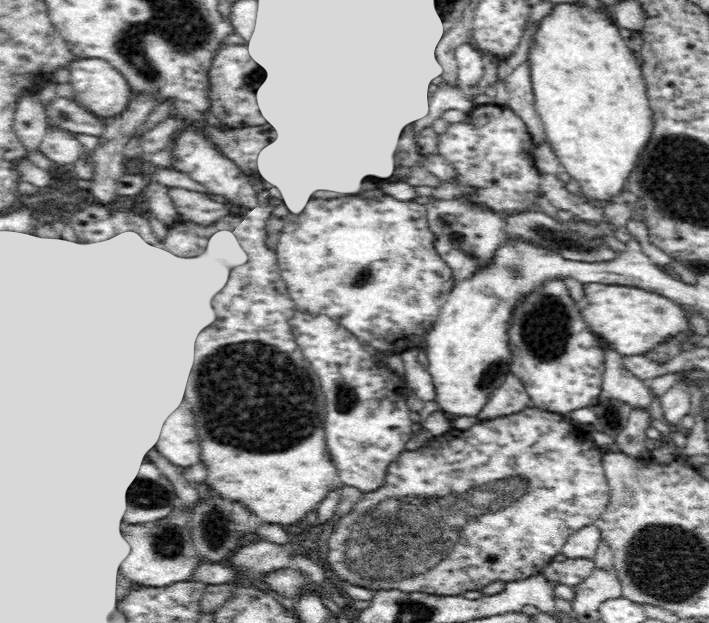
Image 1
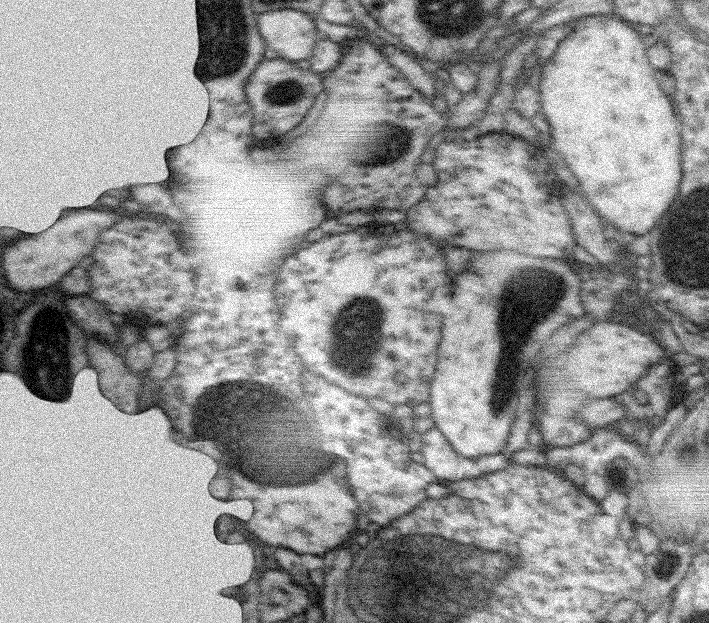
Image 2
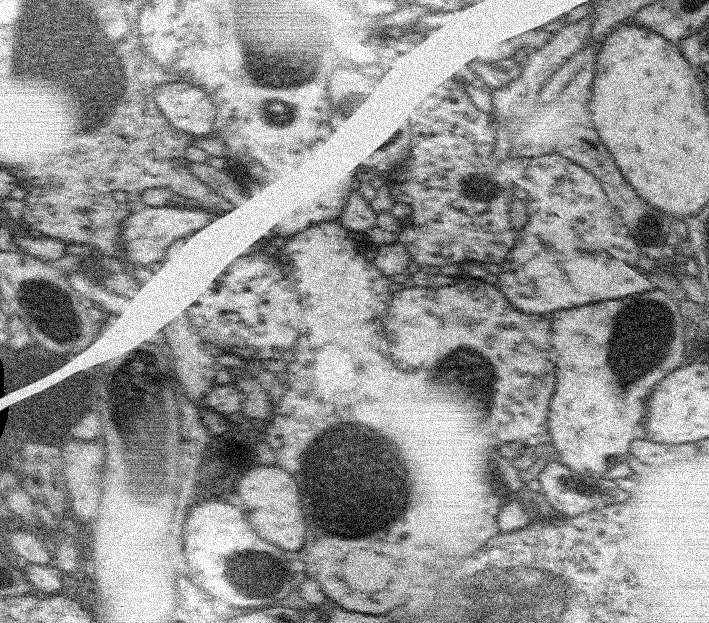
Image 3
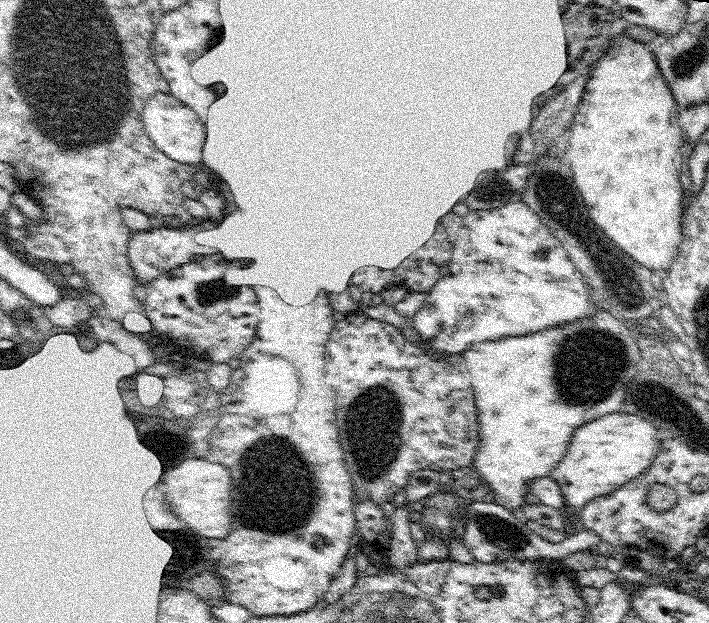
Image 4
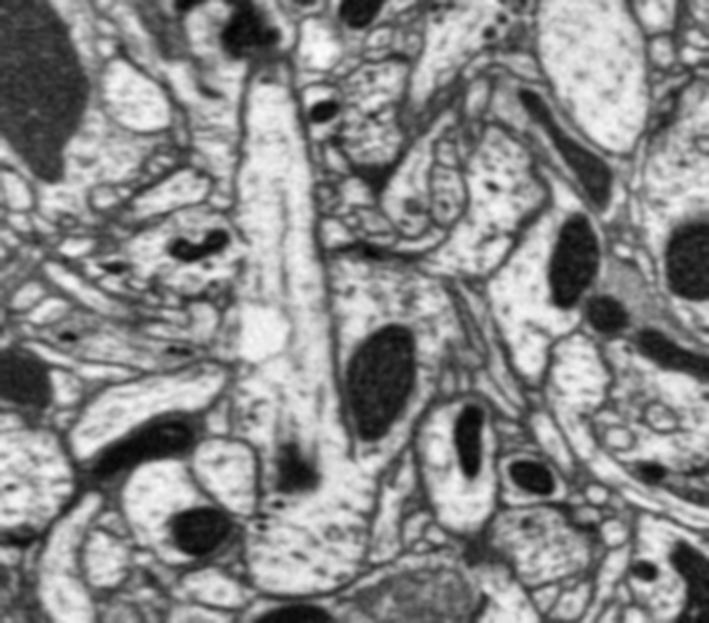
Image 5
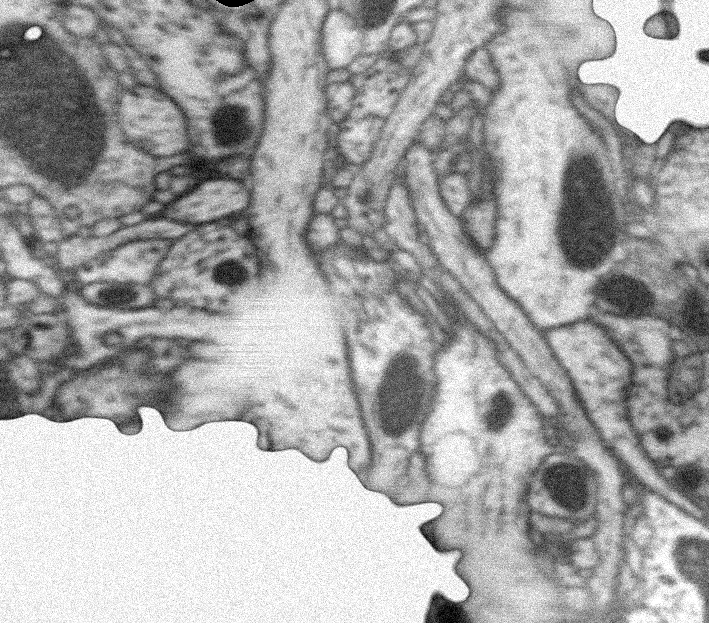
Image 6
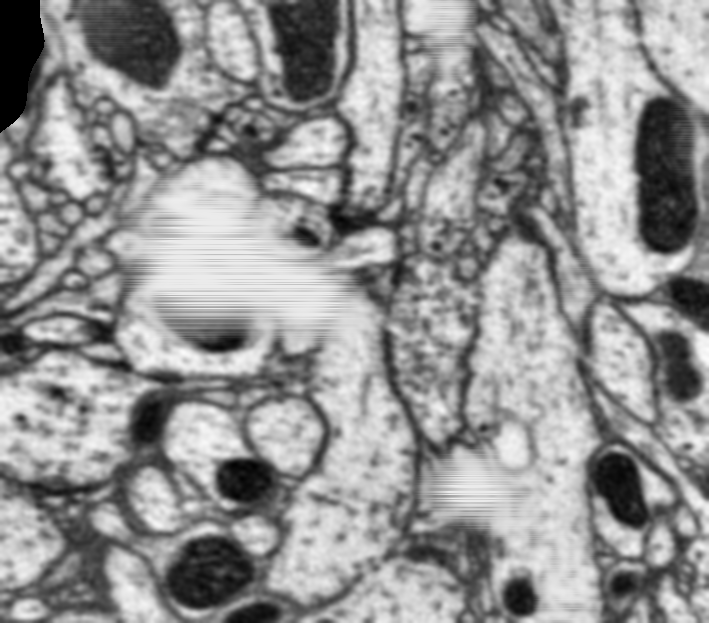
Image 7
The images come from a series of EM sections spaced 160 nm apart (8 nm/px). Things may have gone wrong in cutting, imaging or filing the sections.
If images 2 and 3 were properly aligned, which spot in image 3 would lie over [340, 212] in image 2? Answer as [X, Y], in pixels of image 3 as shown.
[432, 251]

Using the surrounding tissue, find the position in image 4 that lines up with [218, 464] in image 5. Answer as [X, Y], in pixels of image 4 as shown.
[204, 487]

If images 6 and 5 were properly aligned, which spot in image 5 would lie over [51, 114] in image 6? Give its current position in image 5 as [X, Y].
[39, 81]

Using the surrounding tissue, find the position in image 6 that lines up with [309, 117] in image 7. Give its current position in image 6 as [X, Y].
[240, 172]

